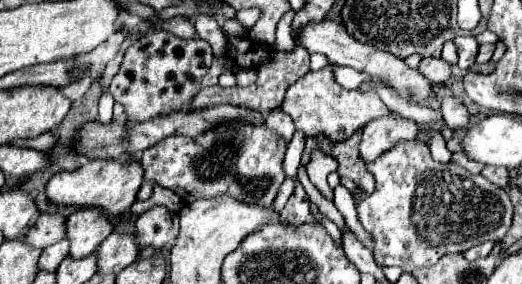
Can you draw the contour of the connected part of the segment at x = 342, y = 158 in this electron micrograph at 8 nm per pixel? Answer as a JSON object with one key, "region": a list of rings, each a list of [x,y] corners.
{"region":[[[361,130],[355,132],[355,136],[351,136],[349,140],[341,142],[341,144],[331,144],[323,136],[319,136],[319,138],[307,138],[307,144],[305,144],[305,152],[303,152],[301,162],[307,164],[309,152],[315,146],[321,148],[321,150],[327,150],[329,154],[335,154],[335,158],[339,162],[339,170],[337,170],[339,176],[351,178],[357,186],[361,186],[367,194],[371,194],[375,190],[375,182],[373,182],[371,174],[367,172],[363,160],[359,158],[359,138],[361,138]]]}

